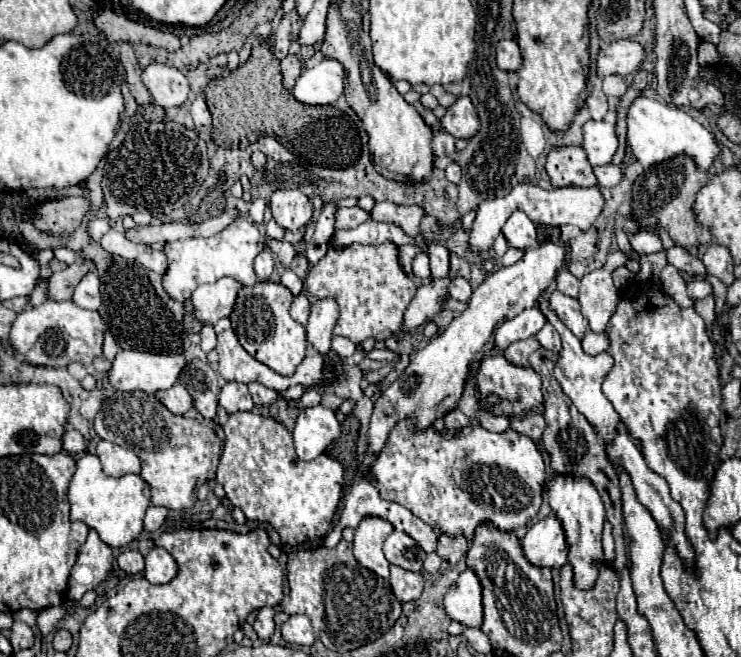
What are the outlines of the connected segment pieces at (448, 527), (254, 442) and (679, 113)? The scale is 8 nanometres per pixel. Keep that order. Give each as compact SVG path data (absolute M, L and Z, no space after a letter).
M402 419L390 431L390 439L374 459L370 473L382 499L404 505L448 537L462 535L472 541L476 527L488 521L500 531L528 525L542 503L544 469L542 453L534 441L512 427L504 433L490 433L474 425L456 433L438 431L434 425L418 431L414 419Z
M252 411L230 413L222 429L226 439L216 481L224 487L230 503L240 507L250 521L270 523L282 543L298 545L312 537L324 537L342 497L342 465L328 455L312 461L298 459L292 433L268 415Z
M640 95L638 99L632 101L626 121L628 121L628 137L626 137L628 147L644 169L680 153L690 155L700 169L710 169L720 153L714 135L708 129L704 129L698 121L694 121L686 111L674 105L666 105L656 99Z

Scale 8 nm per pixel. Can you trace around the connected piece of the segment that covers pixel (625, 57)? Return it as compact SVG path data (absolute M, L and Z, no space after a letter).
M612 41L606 43L596 57L598 77L604 79L608 75L632 75L638 65L644 61L644 49L634 41Z

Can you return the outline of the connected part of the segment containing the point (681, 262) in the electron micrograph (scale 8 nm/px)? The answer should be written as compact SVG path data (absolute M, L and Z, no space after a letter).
M670 247L666 249L666 257L668 257L668 263L678 267L680 271L686 271L686 273L692 273L696 275L696 279L704 279L706 277L706 269L704 269L704 263L694 257L692 253L688 253L684 247Z

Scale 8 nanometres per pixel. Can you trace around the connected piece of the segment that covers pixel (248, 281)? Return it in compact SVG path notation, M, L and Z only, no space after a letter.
M236 219L234 231L222 231L212 237L190 237L186 241L166 243L164 255L168 267L162 275L162 287L174 301L184 303L190 299L190 295L198 285L218 281L224 275L232 275L244 285L254 285L258 279L252 269L252 261L260 251L262 251L262 235L256 229L256 225L250 223L248 219Z

